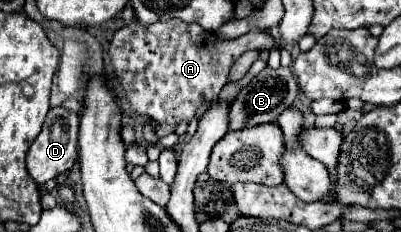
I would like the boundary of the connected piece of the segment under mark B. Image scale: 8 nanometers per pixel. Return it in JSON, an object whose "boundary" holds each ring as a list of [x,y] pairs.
{"boundary":[[[279,66],[277,70],[273,68],[263,68],[239,94],[235,104],[231,106],[229,114],[229,130],[241,130],[241,128],[253,128],[259,124],[275,122],[281,112],[285,112],[297,96],[297,82],[291,72],[291,68]]]}

